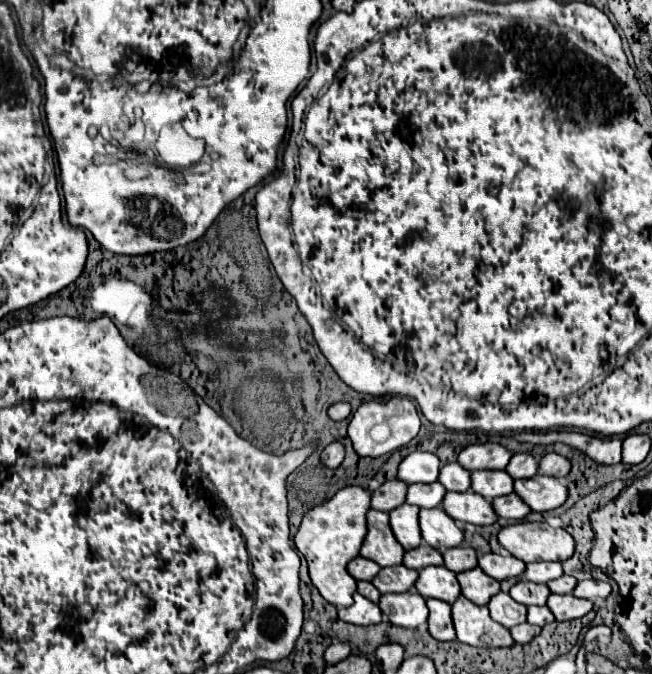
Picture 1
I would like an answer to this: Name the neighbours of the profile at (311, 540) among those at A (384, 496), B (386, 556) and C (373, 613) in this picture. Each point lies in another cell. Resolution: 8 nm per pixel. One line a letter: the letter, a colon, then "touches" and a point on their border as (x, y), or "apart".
A: touches (370, 500)
B: touches (366, 532)
C: touches (351, 601)

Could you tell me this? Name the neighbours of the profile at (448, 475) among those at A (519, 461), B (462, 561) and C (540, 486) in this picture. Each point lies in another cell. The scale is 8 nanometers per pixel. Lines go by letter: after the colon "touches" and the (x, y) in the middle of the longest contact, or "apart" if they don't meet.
A: apart
B: apart
C: apart

